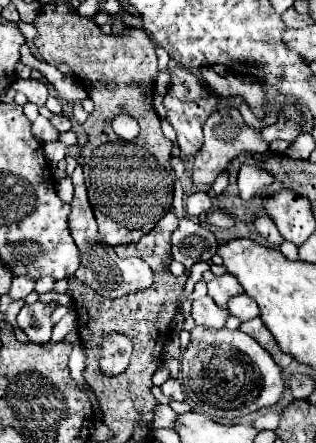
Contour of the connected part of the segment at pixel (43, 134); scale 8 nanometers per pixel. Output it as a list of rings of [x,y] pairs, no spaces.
[[[37,116],[37,120],[33,122],[33,136],[41,142],[41,144],[47,144],[47,142],[53,142],[57,140],[57,130],[51,126],[51,122],[43,116]]]

